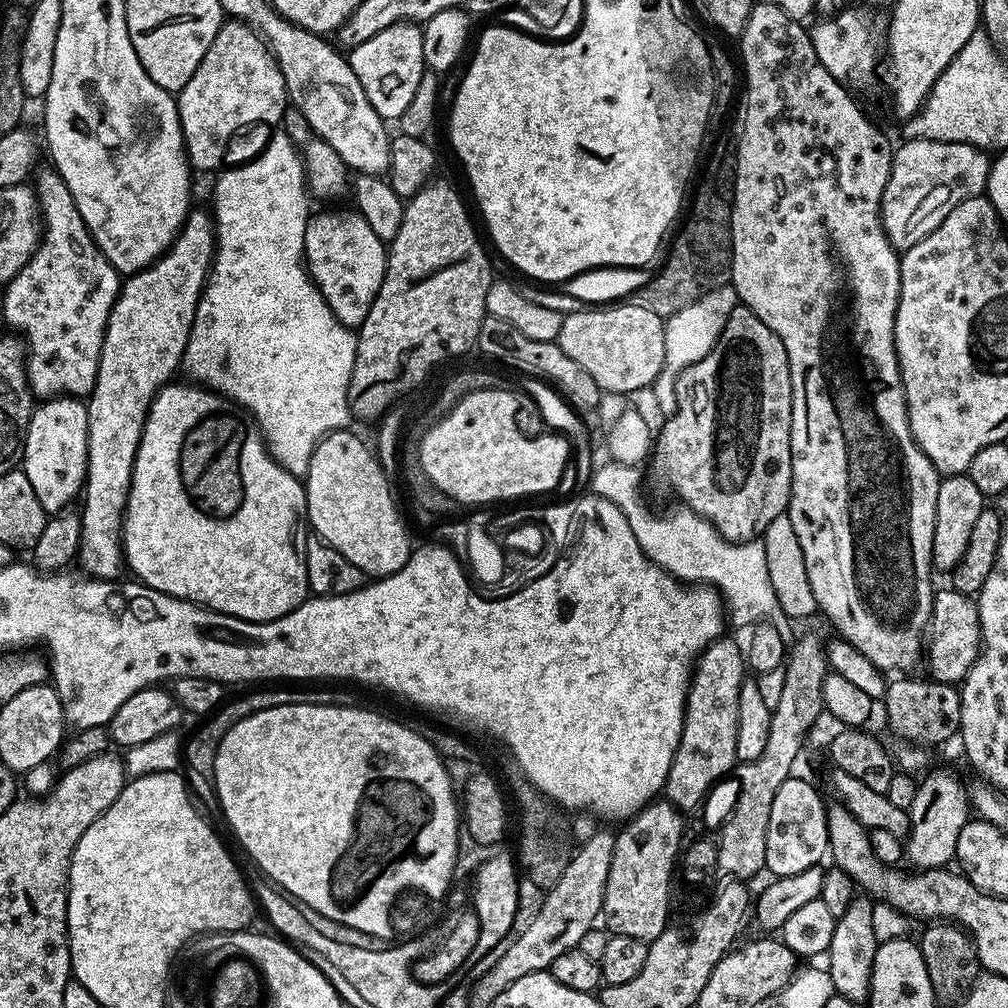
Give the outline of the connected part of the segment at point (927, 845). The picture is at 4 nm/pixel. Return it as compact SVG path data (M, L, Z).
M934 772L927 776L917 783L914 802L907 808L910 827L906 837L906 860L916 870L951 865L958 846L958 834L962 834L962 826L966 826L970 819L966 784L948 772Z

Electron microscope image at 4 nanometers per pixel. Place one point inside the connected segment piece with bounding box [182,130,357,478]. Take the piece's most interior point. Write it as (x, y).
(264, 336)

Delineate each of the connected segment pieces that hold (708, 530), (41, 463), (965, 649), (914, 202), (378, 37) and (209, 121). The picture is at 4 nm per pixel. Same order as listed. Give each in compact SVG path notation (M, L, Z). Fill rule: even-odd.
M607 462L592 476L591 491L597 496L606 498L626 514L626 522L630 522L630 530L634 530L634 538L638 540L638 546L642 548L649 560L655 562L664 572L669 572L674 579L685 584L706 584L709 588L716 589L724 602L727 619L736 628L751 629L753 624L761 622L774 626L778 634L788 638L793 635L793 621L778 606L778 594L774 594L774 586L770 586L770 570L766 570L766 546L763 539L754 540L727 540L718 534L716 527L703 520L696 512L689 512L683 506L676 506L673 512L655 512L648 508L644 496L640 493L640 476L635 467L627 464Z
M53 396L37 403L32 410L32 417L24 435L22 470L38 494L45 512L55 514L69 507L72 499L81 495L84 479L88 477L88 406L83 399L74 396Z
M945 586L941 592L939 589L932 598L932 622L926 633L926 664L928 660L931 679L937 680L939 684L959 685L976 661L980 646L980 623L975 599L969 593L957 592L951 586Z
M904 140L892 153L892 169L880 203L880 221L893 248L903 250L922 242L962 202L981 195L988 186L990 156L973 144L937 140Z
M401 22L386 26L386 30L374 34L374 38L347 53L348 65L354 74L358 74L358 82L362 82L366 98L370 98L370 106L374 106L385 122L399 121L400 115L413 101L418 84L426 73L422 54L423 33L424 29L419 23Z
M225 19L214 42L210 42L210 50L206 50L202 62L198 62L198 70L190 74L190 82L186 82L186 86L176 96L176 109L184 135L184 152L188 156L189 165L197 173L215 173L225 163L223 160L228 152L228 143L239 128L248 128L251 124L279 125L283 121L284 111L289 106L282 70L276 65L275 56L268 51L267 43L244 21Z

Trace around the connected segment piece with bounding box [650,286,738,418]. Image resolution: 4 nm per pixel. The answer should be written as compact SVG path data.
M731 286L715 288L706 293L702 298L690 302L690 306L682 306L672 316L664 321L664 341L666 354L664 365L658 374L656 383L650 389L650 395L656 399L656 408L661 412L661 417L671 416L676 409L676 379L686 370L686 366L694 366L694 362L702 362L706 354L718 342L722 330L726 326L726 318L738 307L736 292Z

